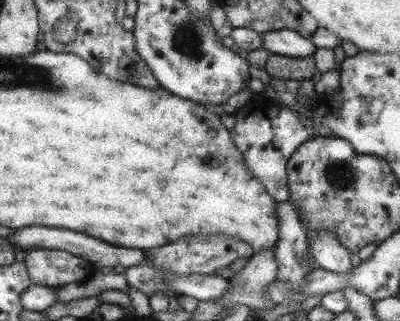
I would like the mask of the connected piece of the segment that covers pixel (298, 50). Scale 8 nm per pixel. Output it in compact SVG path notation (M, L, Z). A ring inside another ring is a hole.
M288 28L260 33L260 37L262 48L279 56L305 58L312 56L316 49L310 39L303 38Z

